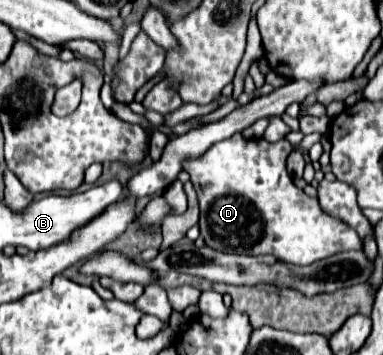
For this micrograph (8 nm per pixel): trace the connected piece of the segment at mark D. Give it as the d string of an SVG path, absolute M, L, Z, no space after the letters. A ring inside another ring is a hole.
M242 133L220 141L196 161L188 161L184 169L196 187L200 201L200 235L206 245L220 253L236 255L274 255L280 261L292 265L310 265L340 249L362 249L360 235L344 221L324 213L316 197L308 197L298 189L286 171L286 159L292 153L292 145L286 139L268 143L266 139L246 139Z

